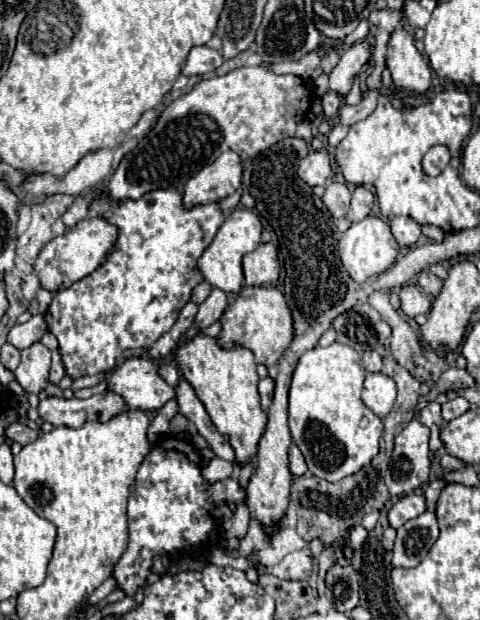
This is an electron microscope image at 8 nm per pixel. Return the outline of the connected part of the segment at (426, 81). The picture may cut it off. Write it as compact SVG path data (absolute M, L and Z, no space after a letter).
M396 29L392 33L388 41L386 65L396 89L422 95L432 85L432 71L426 59L416 49L414 37L404 29Z

